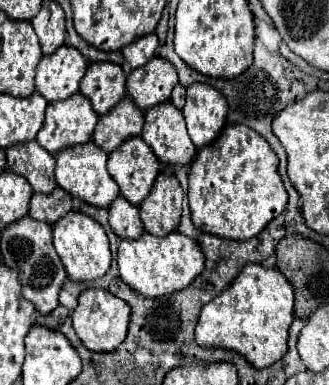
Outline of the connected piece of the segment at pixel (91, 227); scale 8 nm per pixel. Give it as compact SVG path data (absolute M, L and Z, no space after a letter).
M70 212L70 216L58 220L58 224L54 224L52 228L54 228L54 248L66 268L70 280L74 280L74 282L96 280L108 272L110 262L112 262L108 236L94 218L90 218L82 212Z

